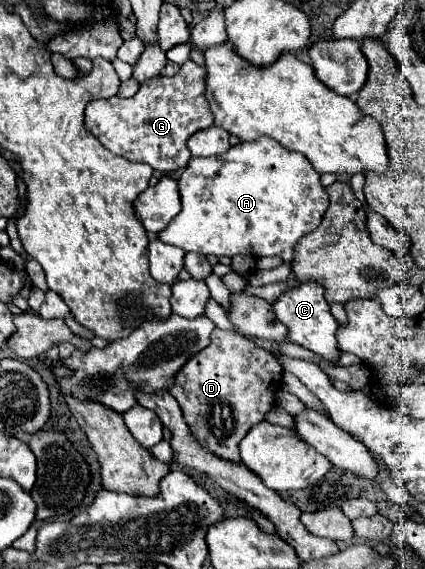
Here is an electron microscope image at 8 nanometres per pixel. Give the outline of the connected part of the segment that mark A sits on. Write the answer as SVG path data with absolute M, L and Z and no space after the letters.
M269 137L243 141L223 155L189 159L189 165L179 177L179 197L181 211L175 215L175 221L171 221L171 225L167 225L167 229L157 235L159 241L181 247L183 251L217 257L275 255L283 261L291 261L297 241L317 229L329 207L329 195L321 185L319 173L315 173L307 157L301 153L287 153L287 149Z

